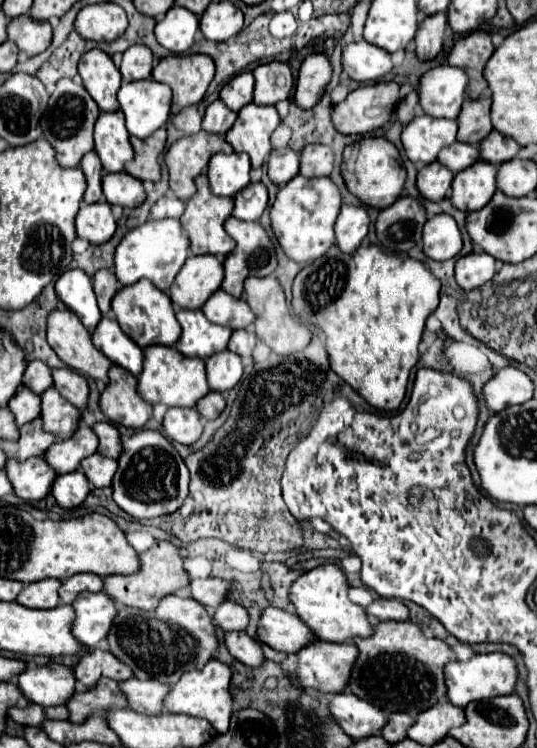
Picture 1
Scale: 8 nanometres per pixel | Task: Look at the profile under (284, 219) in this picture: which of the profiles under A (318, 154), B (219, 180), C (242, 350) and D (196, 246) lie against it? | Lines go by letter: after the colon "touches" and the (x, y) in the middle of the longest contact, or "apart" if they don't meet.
A: touches (313, 176)
B: apart
C: apart
D: apart

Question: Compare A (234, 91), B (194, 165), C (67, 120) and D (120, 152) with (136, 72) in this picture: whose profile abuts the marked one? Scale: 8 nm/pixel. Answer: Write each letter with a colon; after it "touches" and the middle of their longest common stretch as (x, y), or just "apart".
A: apart
B: apart
C: apart
D: apart

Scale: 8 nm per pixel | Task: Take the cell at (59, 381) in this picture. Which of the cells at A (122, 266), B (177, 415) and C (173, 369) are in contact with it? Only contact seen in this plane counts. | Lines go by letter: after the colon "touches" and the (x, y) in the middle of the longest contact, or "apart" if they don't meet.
A: apart
B: apart
C: apart

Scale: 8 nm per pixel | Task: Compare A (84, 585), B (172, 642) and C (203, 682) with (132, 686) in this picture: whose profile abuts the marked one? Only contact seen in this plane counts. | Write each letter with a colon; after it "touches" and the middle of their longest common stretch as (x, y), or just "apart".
A: apart
B: touches (152, 679)
C: touches (164, 698)

